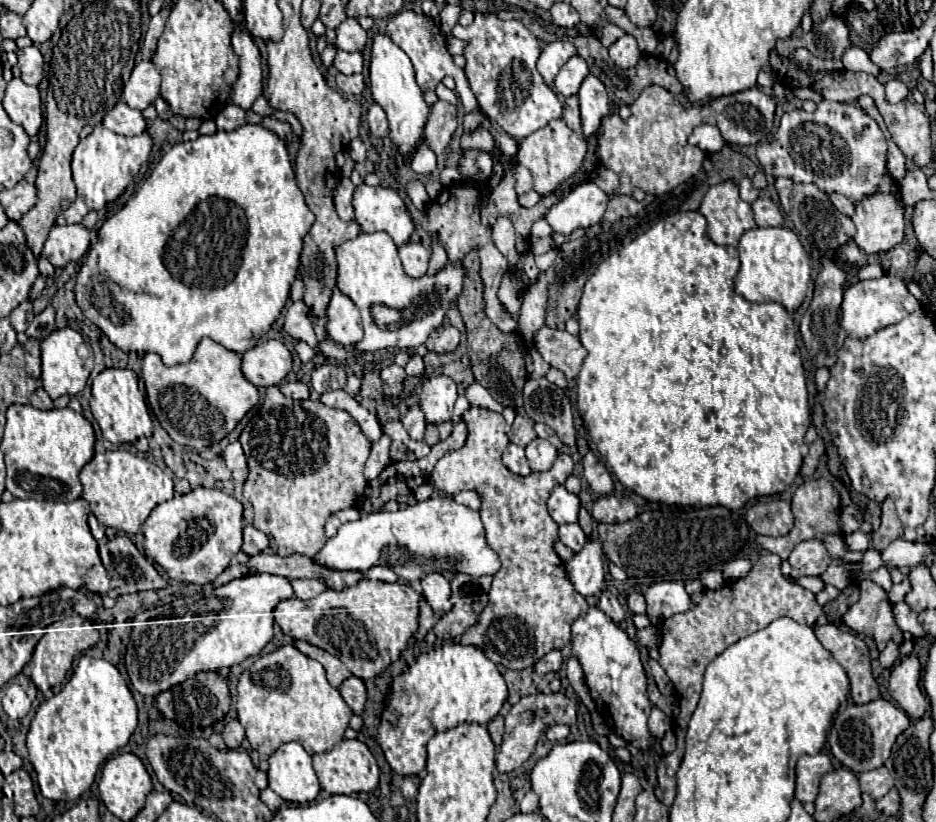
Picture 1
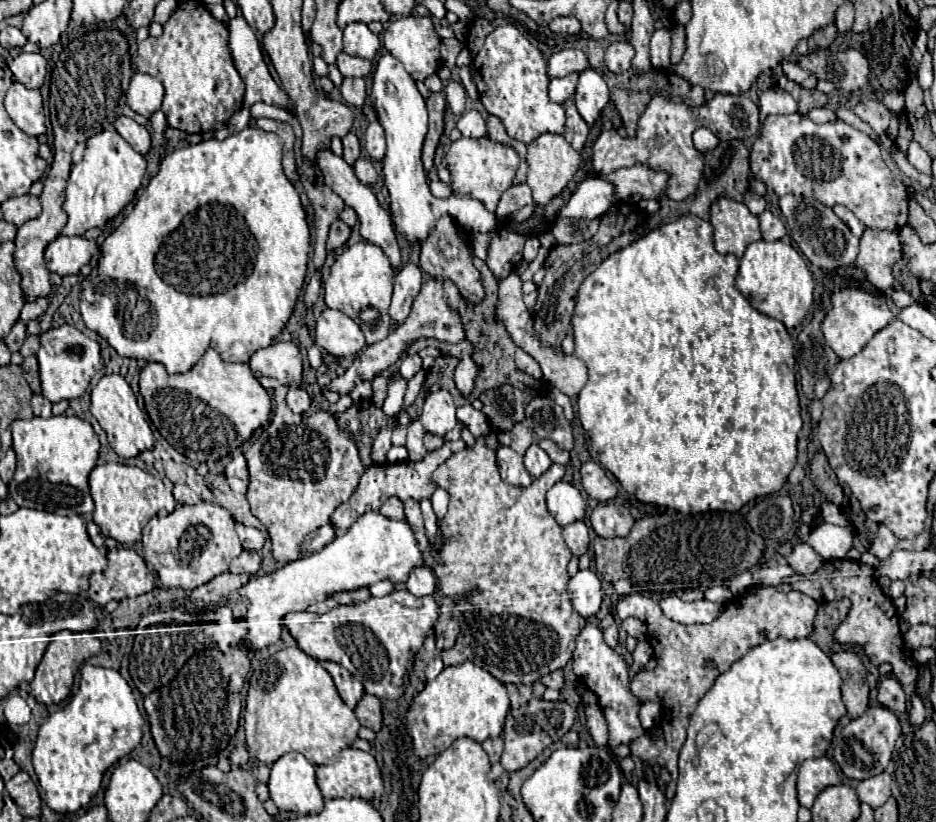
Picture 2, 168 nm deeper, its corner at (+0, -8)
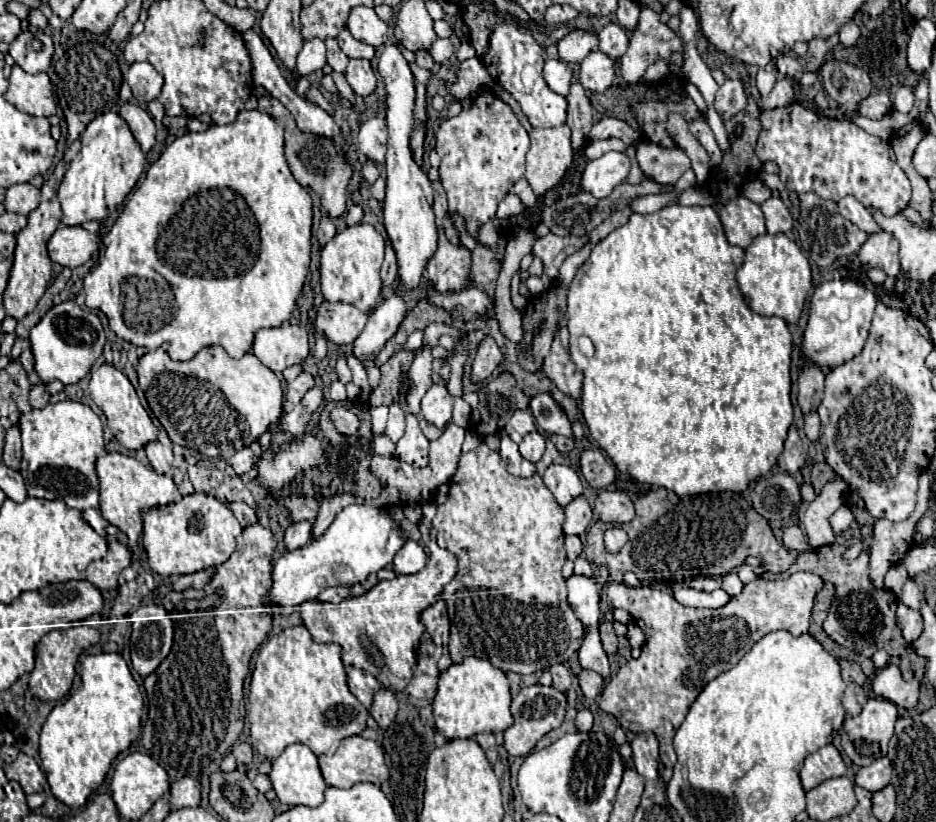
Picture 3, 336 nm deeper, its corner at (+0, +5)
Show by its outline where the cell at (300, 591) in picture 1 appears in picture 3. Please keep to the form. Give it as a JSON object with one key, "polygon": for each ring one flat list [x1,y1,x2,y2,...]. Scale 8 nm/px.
{"polygon":[[328,587,318,595,318,601,328,601,328,603,340,603,350,595,348,587]]}

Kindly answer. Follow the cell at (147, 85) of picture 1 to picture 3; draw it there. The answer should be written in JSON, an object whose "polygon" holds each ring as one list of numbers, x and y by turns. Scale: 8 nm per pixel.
{"polygon":[[150,63,130,65,124,79,140,103,150,103,152,99,156,99,160,95,162,75]]}

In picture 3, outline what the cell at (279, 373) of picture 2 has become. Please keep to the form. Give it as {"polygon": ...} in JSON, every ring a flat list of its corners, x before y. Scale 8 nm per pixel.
{"polygon":[[292,323,256,333,252,353,262,365,280,375,286,367,298,365,308,357,308,333]]}

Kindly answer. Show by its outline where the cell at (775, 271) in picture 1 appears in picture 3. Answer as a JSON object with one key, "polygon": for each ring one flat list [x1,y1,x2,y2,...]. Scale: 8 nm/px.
{"polygon":[[764,233,754,237,752,245,746,249,746,259,736,273,736,279,752,311,756,311,758,315,782,317,786,323,796,323,800,319,806,295,812,289,810,261,784,233]]}

